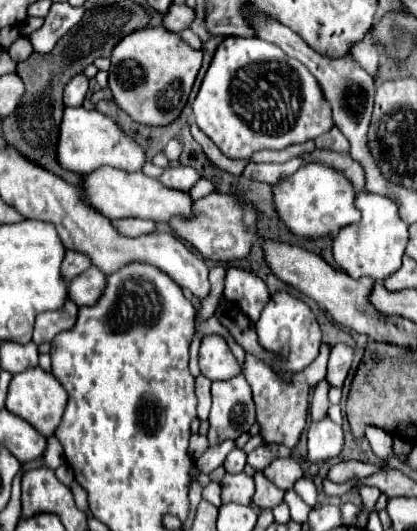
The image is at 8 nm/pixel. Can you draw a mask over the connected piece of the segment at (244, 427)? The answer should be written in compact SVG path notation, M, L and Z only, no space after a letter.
M244 375L230 381L212 383L212 409L208 443L218 445L226 439L238 439L254 425L254 401Z

